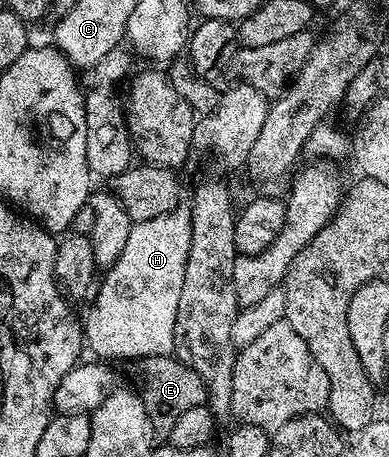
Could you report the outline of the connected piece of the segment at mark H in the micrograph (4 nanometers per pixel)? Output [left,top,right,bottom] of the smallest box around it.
[83,205,193,361]

